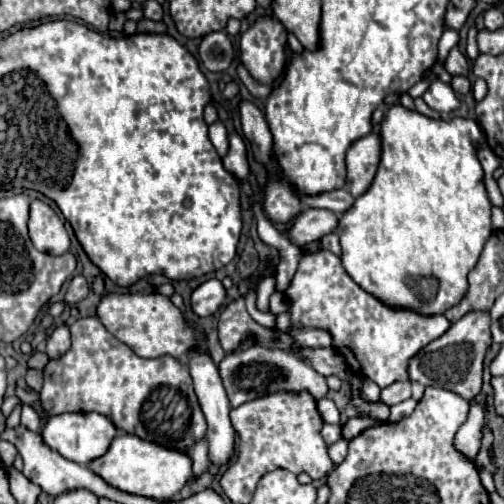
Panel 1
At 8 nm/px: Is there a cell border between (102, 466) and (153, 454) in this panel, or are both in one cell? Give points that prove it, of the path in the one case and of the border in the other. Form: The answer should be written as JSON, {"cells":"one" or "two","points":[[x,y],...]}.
{"cells":"one","points":[[129,463]]}

